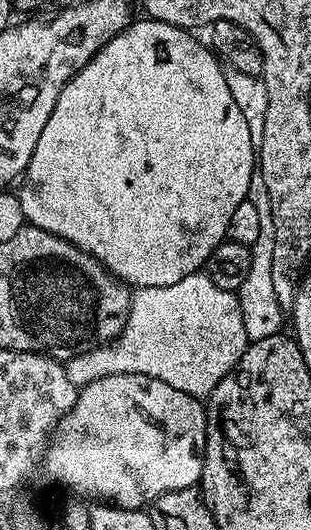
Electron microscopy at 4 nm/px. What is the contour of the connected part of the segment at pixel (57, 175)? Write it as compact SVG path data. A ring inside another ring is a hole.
M148 17L139 19L111 37L111 41L107 41L107 45L103 45L103 49L99 49L91 61L87 61L85 70L75 73L75 77L67 81L63 93L59 93L59 101L55 101L55 109L51 109L51 117L47 117L43 133L39 133L35 153L29 168L25 170L19 190L21 208L32 226L55 233L55 237L63 237L79 249L91 253L91 257L99 260L114 277L133 289L174 285L188 274L200 272L217 246L226 242L227 225L231 225L231 217L237 206L249 198L249 186L255 170L255 137L251 129L247 129L247 117L243 117L239 105L235 105L231 89L227 89L225 67L221 60L186 28L160 23L158 19Z

